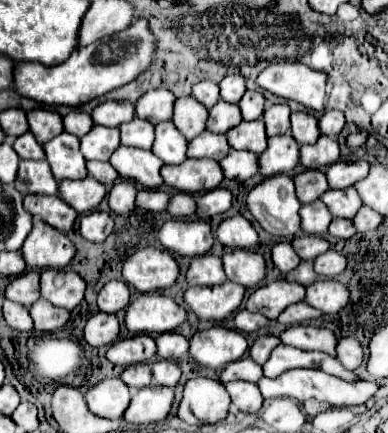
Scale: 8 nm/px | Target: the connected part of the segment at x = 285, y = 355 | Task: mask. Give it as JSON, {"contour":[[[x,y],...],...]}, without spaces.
{"contour":[[[278,344],[272,350],[266,364],[262,366],[264,376],[268,376],[268,378],[276,378],[282,372],[292,370],[292,368],[318,368],[318,370],[338,376],[342,380],[358,380],[354,376],[354,372],[342,368],[342,364],[334,356],[324,354],[324,352],[304,352],[304,350],[286,346],[286,344]]]}

